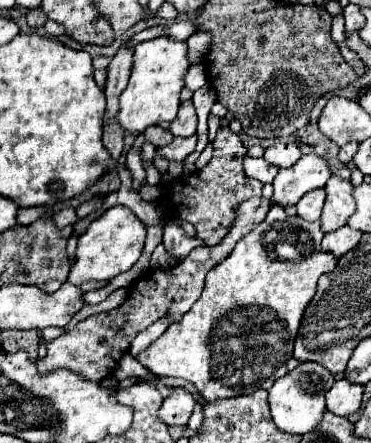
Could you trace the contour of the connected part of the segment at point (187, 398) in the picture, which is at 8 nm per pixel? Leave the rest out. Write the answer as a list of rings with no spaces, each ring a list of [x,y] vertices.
[[[176,387],[172,391],[170,397],[164,399],[162,407],[160,407],[160,419],[166,425],[176,425],[176,427],[184,427],[194,411],[194,397],[184,389],[184,387]]]

